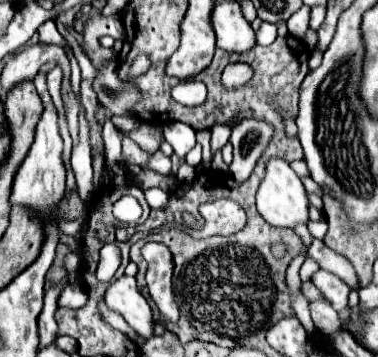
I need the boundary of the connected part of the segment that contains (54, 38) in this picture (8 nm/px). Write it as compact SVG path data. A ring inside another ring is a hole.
M53 20L44 22L38 28L38 33L40 43L60 45L67 54L72 53L71 49L65 44L65 40L57 30L56 23Z

